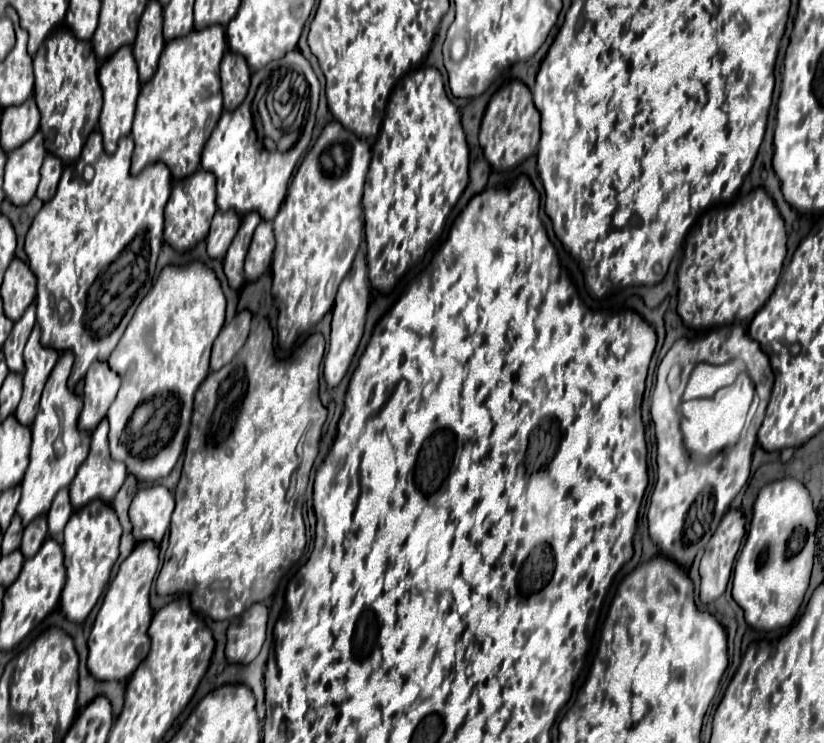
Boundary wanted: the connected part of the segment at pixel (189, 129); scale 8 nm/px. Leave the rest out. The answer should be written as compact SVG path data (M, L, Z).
M208 26L204 30L192 30L184 38L170 40L160 56L160 64L152 80L142 84L138 106L136 106L136 118L132 126L132 138L136 142L134 156L132 156L132 174L136 176L142 172L142 168L164 162L172 176L176 180L182 180L186 176L192 176L200 166L200 154L210 138L206 122L212 120L218 122L218 116L222 114L222 92L220 92L220 60L226 52L226 30L222 26Z

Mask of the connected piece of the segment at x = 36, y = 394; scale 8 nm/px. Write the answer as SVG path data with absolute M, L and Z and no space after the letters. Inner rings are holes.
M36 324L30 334L30 340L24 348L24 362L26 362L24 394L16 408L16 420L22 426L30 426L34 422L34 416L38 412L38 402L42 396L42 388L44 388L54 364L58 362L58 356L60 354L56 350L44 348L40 344L40 328Z

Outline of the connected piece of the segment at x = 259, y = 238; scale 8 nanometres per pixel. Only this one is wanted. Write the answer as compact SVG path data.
M260 222L254 232L254 238L252 238L252 244L250 244L250 250L246 256L246 266L244 266L246 278L250 282L258 280L270 268L272 252L274 252L272 222Z

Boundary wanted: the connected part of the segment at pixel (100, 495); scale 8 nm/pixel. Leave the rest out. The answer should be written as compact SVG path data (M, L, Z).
M102 420L98 424L98 428L92 432L92 444L90 444L90 454L84 460L84 464L80 466L76 478L70 484L70 502L74 504L74 508L82 508L92 500L102 500L106 504L110 504L114 500L114 496L118 494L120 486L126 480L126 464L116 462L110 458L108 452L108 420Z

